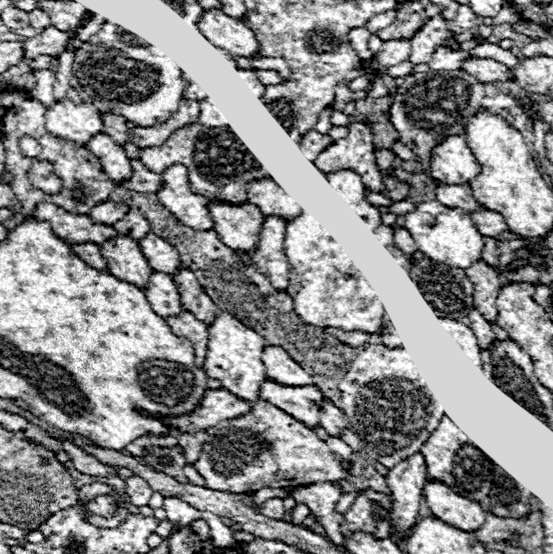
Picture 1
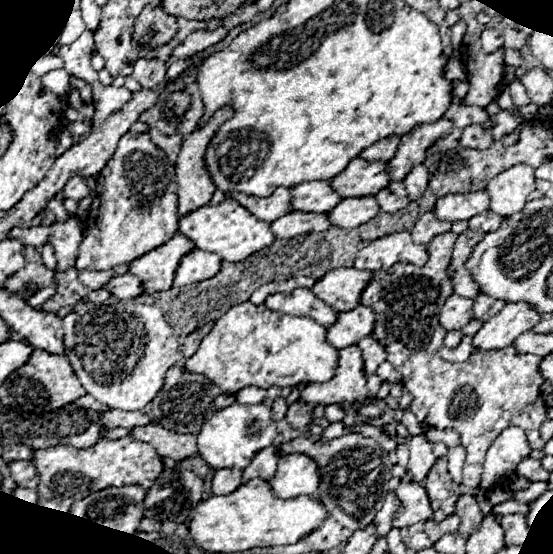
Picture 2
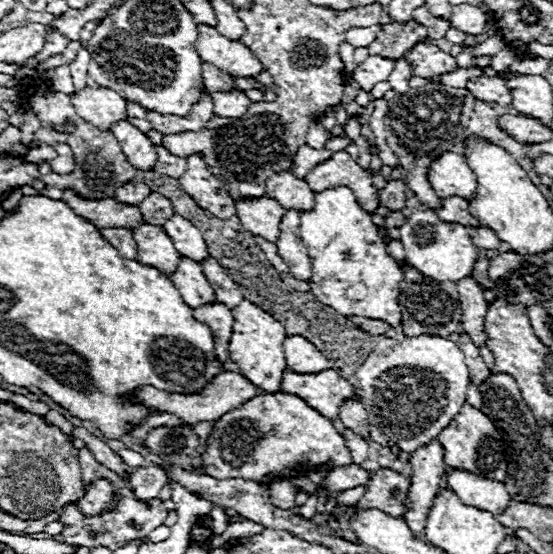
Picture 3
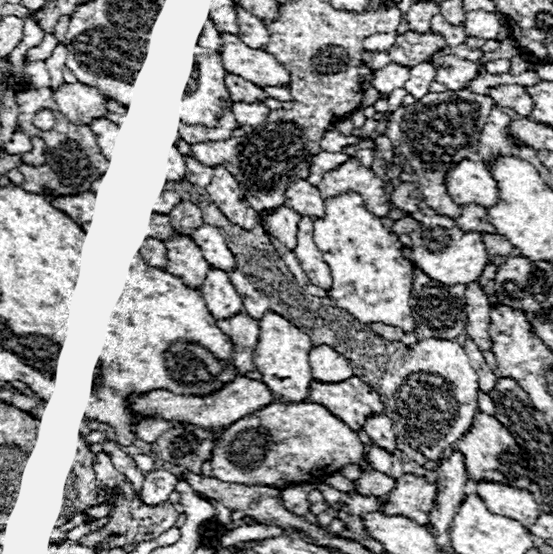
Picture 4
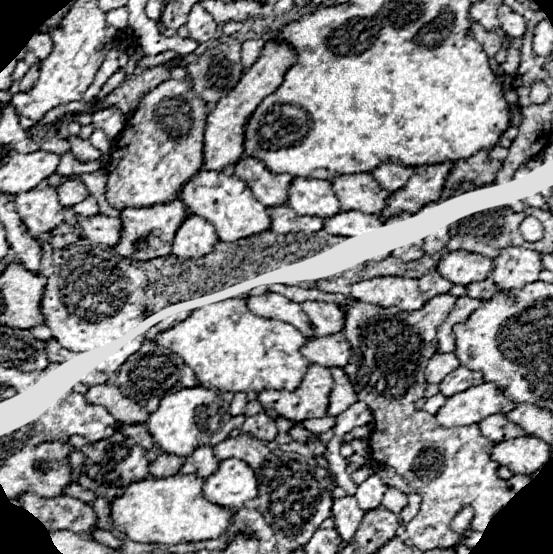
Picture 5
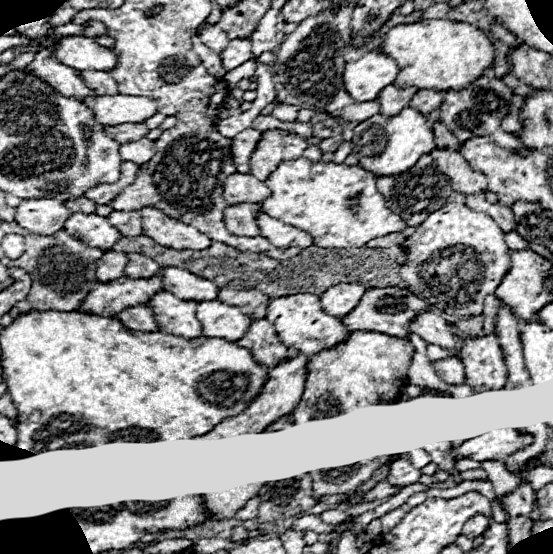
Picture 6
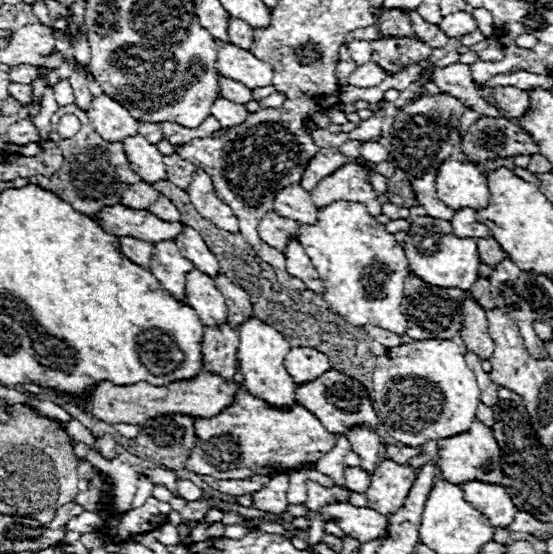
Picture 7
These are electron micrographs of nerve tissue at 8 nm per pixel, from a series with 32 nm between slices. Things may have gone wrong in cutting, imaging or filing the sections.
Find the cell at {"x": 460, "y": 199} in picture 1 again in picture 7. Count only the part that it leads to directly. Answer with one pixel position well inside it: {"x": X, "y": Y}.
{"x": 464, "y": 223}

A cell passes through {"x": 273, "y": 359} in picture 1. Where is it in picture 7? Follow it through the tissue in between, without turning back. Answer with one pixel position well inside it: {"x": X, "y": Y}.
{"x": 303, "y": 364}

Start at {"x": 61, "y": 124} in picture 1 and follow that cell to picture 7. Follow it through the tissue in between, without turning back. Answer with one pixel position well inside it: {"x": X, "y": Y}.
{"x": 110, "y": 118}

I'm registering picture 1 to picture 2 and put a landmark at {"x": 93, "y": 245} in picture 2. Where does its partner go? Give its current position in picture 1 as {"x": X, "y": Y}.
{"x": 314, "y": 470}

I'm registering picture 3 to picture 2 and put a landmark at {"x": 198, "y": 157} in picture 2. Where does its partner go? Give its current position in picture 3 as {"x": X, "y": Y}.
{"x": 203, "y": 400}

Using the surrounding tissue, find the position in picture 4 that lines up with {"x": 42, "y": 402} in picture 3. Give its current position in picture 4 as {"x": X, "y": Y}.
{"x": 25, "y": 397}

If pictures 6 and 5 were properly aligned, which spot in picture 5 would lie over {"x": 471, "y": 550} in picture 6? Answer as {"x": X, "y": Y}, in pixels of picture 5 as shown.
{"x": 24, "y": 58}

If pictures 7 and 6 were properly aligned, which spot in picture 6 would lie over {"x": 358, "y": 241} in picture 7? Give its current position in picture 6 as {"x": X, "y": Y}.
{"x": 320, "y": 187}

